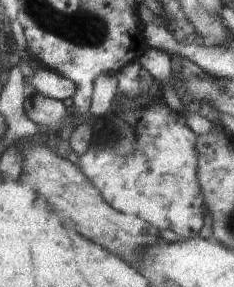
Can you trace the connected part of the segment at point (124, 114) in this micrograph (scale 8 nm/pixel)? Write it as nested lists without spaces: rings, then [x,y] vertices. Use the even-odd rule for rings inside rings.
[[[144,66],[139,71],[143,95],[126,100],[116,96],[104,114],[106,129],[96,131],[88,150],[80,156],[80,169],[102,197],[119,212],[138,216],[157,230],[170,229],[180,237],[196,237],[202,229],[206,209],[197,177],[197,134],[186,127],[183,115],[172,111],[160,95],[160,87]]]

